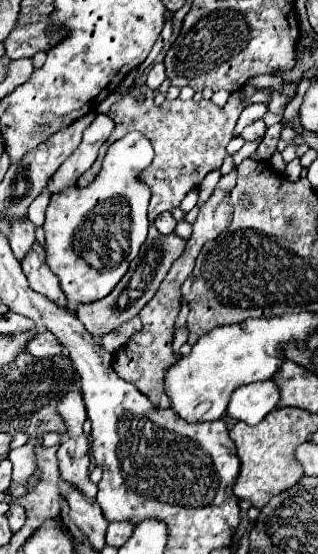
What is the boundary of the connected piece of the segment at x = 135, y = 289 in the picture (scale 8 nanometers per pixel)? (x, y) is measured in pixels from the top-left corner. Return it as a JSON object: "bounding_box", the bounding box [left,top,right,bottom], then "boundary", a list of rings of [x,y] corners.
{"bounding_box":[76,224,186,336],"boundary":[[[150,224],[148,238],[146,238],[144,246],[140,248],[140,254],[132,260],[132,266],[128,268],[128,274],[124,274],[124,278],[118,282],[118,286],[112,290],[112,294],[108,294],[108,298],[102,298],[100,302],[88,302],[84,306],[78,304],[76,306],[78,320],[86,326],[86,330],[92,336],[102,336],[102,334],[118,328],[120,324],[128,322],[158,292],[160,282],[164,280],[172,262],[184,252],[184,246],[186,246],[186,240],[180,238],[176,232],[164,236],[164,234],[158,232],[158,228],[154,224]]]}

